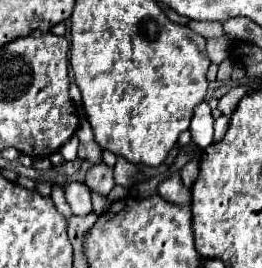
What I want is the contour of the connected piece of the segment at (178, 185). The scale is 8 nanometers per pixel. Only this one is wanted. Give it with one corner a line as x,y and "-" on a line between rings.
173,172
169,178
165,178
165,180
157,186
157,190
161,192
161,196
167,196
167,198
169,198
171,202
175,202
175,204
181,204
181,206
189,204
189,190
183,186
179,172

